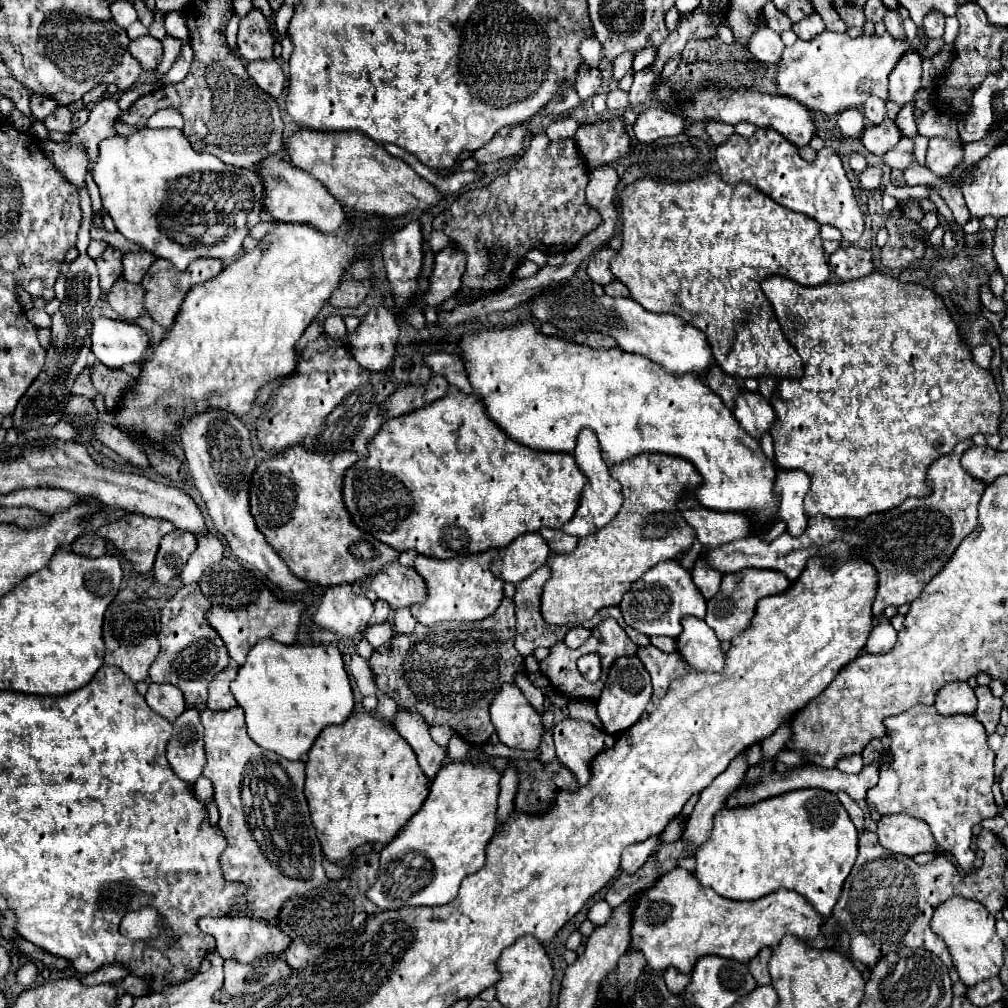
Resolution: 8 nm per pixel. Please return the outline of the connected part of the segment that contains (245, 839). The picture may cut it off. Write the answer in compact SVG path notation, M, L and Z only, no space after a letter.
M240 707L228 711L212 711L204 709L200 713L204 725L204 743L206 743L206 767L204 777L208 777L214 785L214 799L220 811L220 829L228 839L228 847L220 857L220 865L224 877L228 881L242 881L252 885L252 893L240 901L240 905L230 915L252 915L264 917L266 921L274 921L284 903L296 895L304 895L310 889L316 889L328 883L328 877L322 867L322 847L316 837L316 831L310 823L304 789L304 761L288 761L278 753L258 747L244 729L244 713Z

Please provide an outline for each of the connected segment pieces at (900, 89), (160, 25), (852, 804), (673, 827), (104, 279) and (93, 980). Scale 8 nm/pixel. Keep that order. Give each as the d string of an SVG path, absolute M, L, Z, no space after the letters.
M908 51L892 69L890 73L890 101L898 105L914 103L914 97L920 89L920 75L922 75L922 59L918 53Z
M152 11L152 15L154 15L154 23L148 27L148 35L158 37L162 41L164 39L164 19L166 19L166 13L164 11Z
M840 791L840 793L838 793L838 799L840 799L840 803L844 805L844 809L848 811L848 815L850 815L852 823L856 825L856 829L862 831L862 825L864 825L864 811L862 811L862 807L860 807L856 801L852 801L846 791Z
M676 815L676 817L670 821L670 825L664 829L664 833L662 833L662 837L664 837L664 843L670 843L670 841L674 841L676 837L680 837L680 833L682 833L680 815Z
M108 247L98 259L98 273L100 273L100 289L108 293L108 289L114 285L116 279L122 275L122 253L116 251L114 247Z
M104 965L100 967L100 971L84 975L80 981L84 987L90 987L90 985L100 985L100 983L120 983L120 979L126 975L128 973L124 973L124 969L120 969L118 965Z

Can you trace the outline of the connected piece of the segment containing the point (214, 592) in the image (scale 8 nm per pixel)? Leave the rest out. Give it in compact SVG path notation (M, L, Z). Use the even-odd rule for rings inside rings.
M224 557L220 563L206 569L204 577L200 579L200 589L212 603L212 609L208 611L208 621L214 625L214 629L220 633L222 641L226 643L228 655L238 663L244 665L248 651L252 645L256 645L260 639L274 639L284 645L292 645L298 639L300 629L300 617L306 609L302 601L284 601L278 599L272 589L266 587L258 577L252 575L246 567L242 567L238 561L232 561Z

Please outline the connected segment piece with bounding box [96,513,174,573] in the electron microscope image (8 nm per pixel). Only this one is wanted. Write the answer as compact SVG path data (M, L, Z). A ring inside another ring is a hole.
M126 513L118 521L102 525L96 533L110 539L124 553L124 557L132 561L136 573L148 573L152 569L160 539L170 531L174 531L170 521Z

